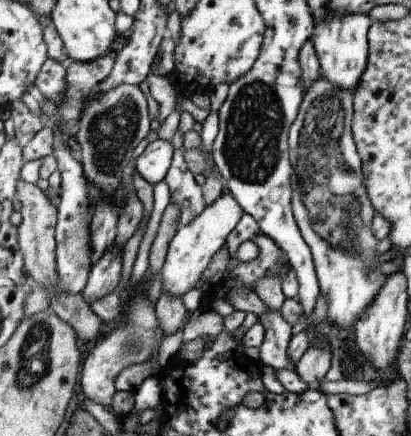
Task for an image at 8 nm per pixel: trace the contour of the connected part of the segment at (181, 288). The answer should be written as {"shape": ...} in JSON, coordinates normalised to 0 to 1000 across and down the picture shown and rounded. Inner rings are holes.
{"shape":[[[557,438],[552,445],[543,443],[538,454],[504,475],[457,516],[438,518],[411,555],[404,594],[392,615],[392,677],[401,667],[418,677],[455,674],[489,642],[513,592],[528,583],[528,573],[552,562],[557,539],[574,528],[594,491],[594,477],[579,454]]]}

